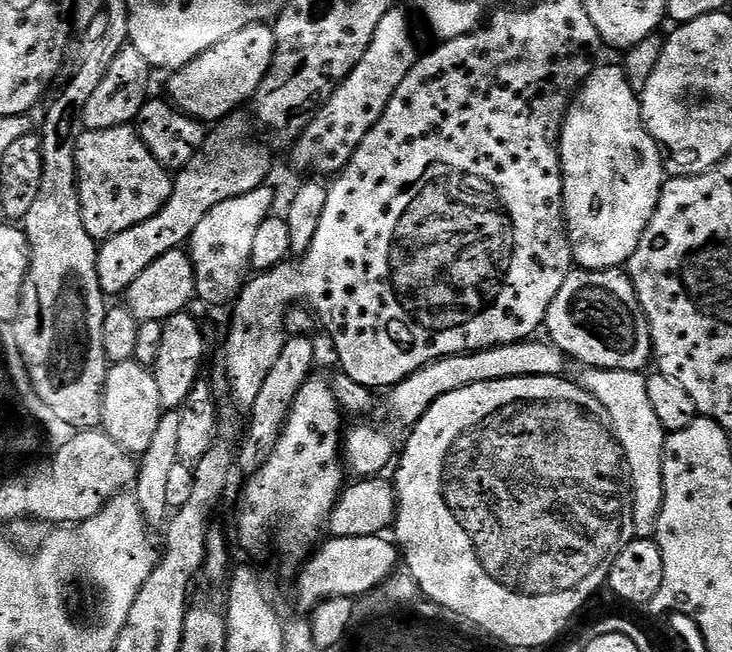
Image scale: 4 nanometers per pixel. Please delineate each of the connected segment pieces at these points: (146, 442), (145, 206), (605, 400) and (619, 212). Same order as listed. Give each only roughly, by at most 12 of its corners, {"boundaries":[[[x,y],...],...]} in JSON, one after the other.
{"boundaries":[[[135,358],[112,364],[102,430],[143,454],[161,431],[158,384]],[[135,127],[77,135],[97,242],[154,218],[173,173]],[[585,367],[632,481],[634,530],[652,538],[666,433],[644,372]],[[619,63],[560,127],[564,227],[584,270],[627,265],[662,149]]]}

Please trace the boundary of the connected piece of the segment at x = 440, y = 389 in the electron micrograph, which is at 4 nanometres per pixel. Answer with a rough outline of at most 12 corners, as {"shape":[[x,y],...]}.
{"shape":[[551,342],[444,356],[391,389],[411,426],[442,394],[511,376],[564,376]]}

